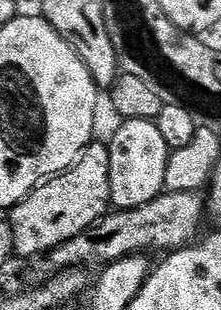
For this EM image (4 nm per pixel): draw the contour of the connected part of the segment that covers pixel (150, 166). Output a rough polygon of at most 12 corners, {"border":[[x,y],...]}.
{"border":[[154,121],[108,141],[110,205],[161,197],[170,148]]}

